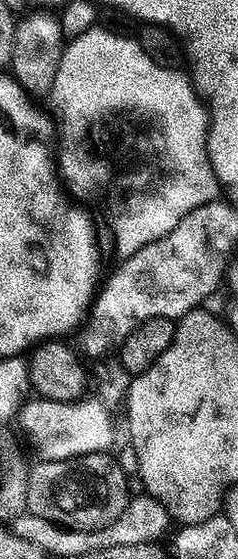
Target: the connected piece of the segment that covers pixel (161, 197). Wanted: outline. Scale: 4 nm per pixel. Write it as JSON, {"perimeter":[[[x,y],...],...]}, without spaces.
{"perimeter":[[[102,27],[90,29],[81,35],[70,38],[64,44],[60,66],[57,67],[56,78],[53,80],[49,94],[50,100],[55,100],[55,105],[59,109],[61,121],[59,125],[59,149],[57,145],[57,172],[62,184],[72,198],[83,203],[88,203],[87,201],[91,200],[100,201],[107,208],[107,221],[111,224],[115,245],[120,249],[120,254],[123,257],[133,255],[137,251],[141,251],[141,247],[145,247],[146,244],[153,243],[167,235],[194,208],[216,200],[221,189],[207,159],[207,109],[199,100],[195,87],[191,84],[190,76],[184,70],[182,73],[182,68],[170,69],[153,63],[153,59],[149,59],[147,49],[142,44],[140,45],[131,37],[122,37],[121,34],[114,33],[111,29],[102,29]]]}

